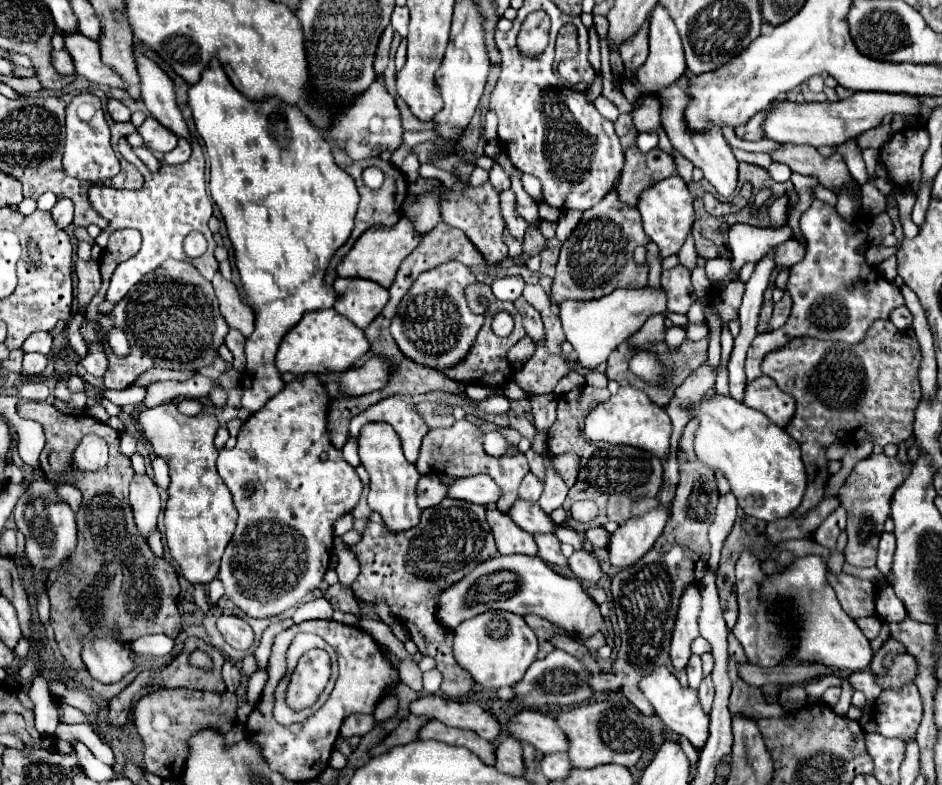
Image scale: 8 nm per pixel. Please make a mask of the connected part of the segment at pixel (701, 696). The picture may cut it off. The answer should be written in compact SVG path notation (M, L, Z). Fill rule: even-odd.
M706 676L698 688L698 700L700 700L700 706L704 708L704 712L708 714L710 712L710 706L712 706L712 698L714 698L714 686L712 686L712 680L710 676Z

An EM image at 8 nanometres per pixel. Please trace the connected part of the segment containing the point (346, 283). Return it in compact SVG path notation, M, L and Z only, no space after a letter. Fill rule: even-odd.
M336 278L334 290L334 310L352 320L358 328L366 328L388 302L388 290L364 278Z

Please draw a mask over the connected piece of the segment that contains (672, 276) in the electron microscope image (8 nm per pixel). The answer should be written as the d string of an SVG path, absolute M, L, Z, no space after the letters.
M676 266L672 270L662 272L662 288L668 296L668 310L686 314L688 308L696 302L694 288L690 284L688 270L684 266Z

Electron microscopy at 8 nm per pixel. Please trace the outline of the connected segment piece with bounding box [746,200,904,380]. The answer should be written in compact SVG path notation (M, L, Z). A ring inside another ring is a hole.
M814 200L800 218L800 230L808 242L808 252L802 262L790 268L790 280L786 284L786 292L792 296L790 318L782 328L758 334L754 338L746 356L748 380L762 374L760 362L768 352L782 348L794 336L858 344L864 340L872 322L888 320L890 312L904 304L900 288L892 286L876 268L864 264L864 252L868 246L866 220L846 222L834 206Z

